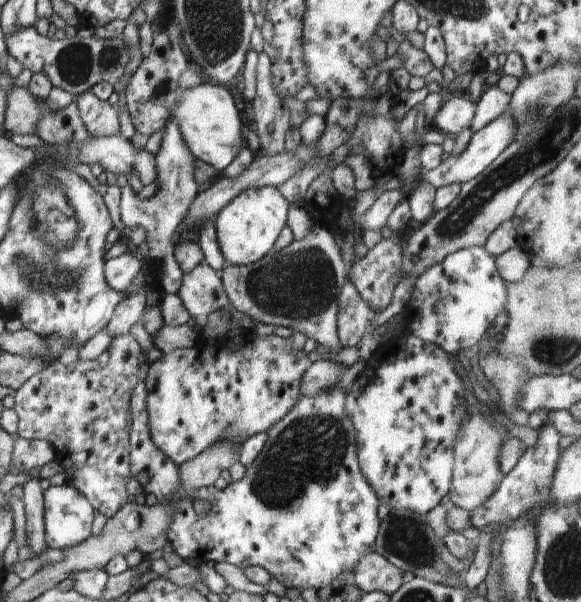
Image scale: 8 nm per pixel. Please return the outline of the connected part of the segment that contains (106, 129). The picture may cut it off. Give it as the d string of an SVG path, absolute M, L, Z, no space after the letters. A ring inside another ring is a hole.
M86 92L76 98L78 113L92 138L121 135L118 109L108 101L100 101L96 95Z

